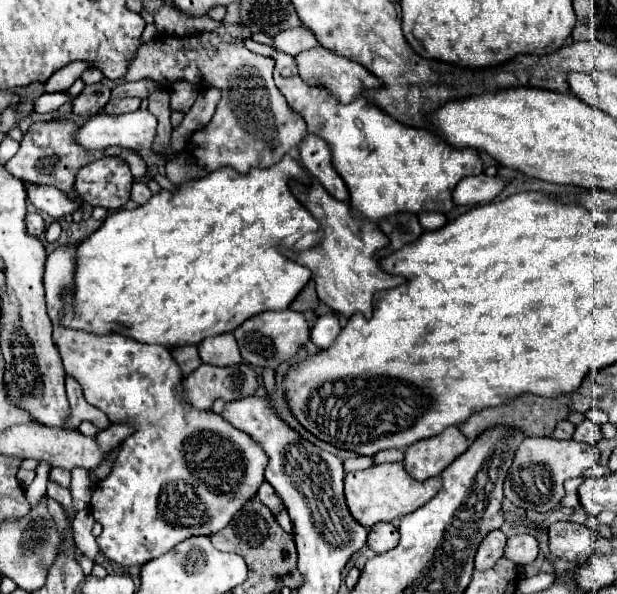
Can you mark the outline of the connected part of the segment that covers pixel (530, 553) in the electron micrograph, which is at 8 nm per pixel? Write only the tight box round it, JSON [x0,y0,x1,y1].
[506,534,538,566]

